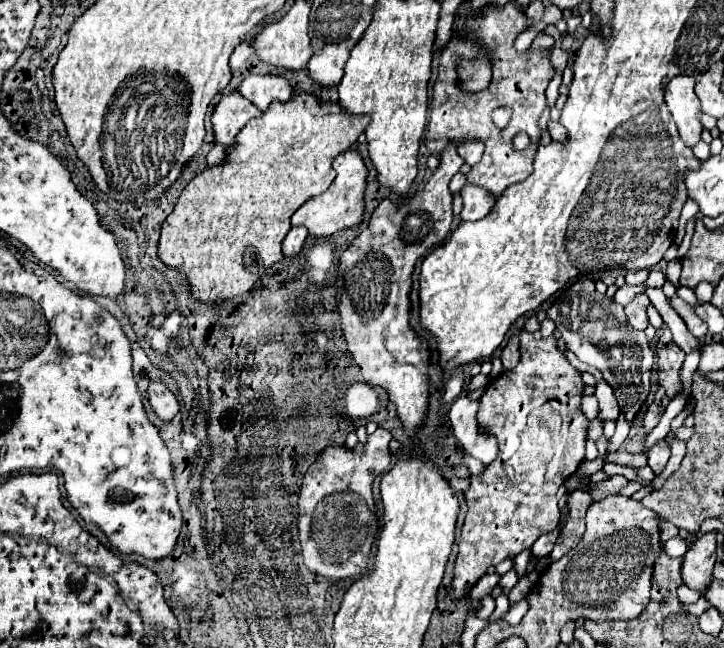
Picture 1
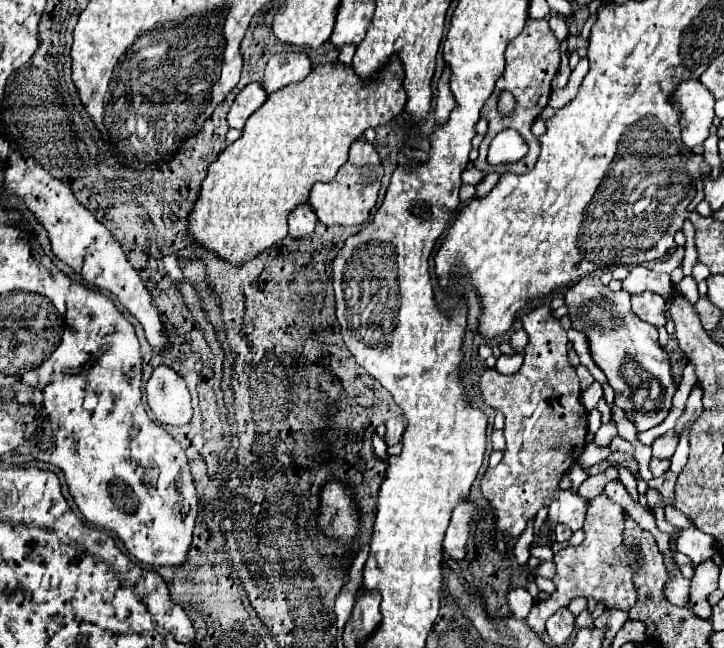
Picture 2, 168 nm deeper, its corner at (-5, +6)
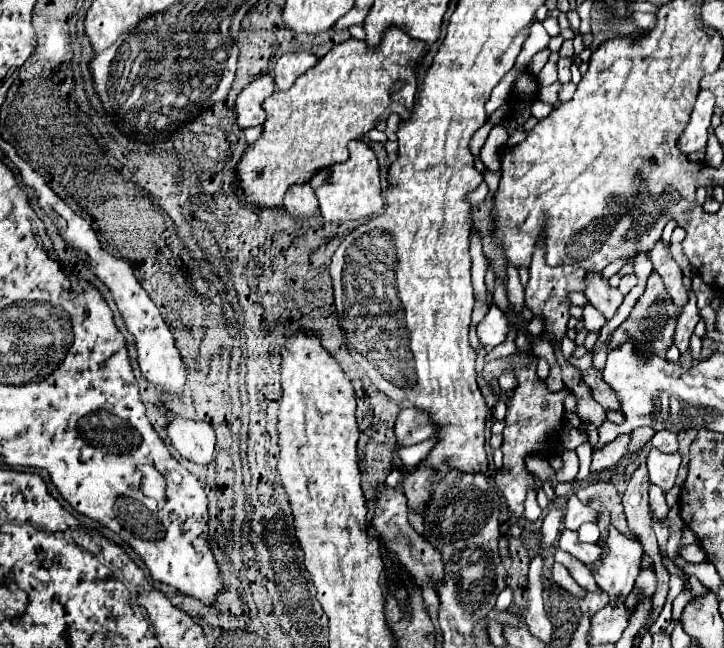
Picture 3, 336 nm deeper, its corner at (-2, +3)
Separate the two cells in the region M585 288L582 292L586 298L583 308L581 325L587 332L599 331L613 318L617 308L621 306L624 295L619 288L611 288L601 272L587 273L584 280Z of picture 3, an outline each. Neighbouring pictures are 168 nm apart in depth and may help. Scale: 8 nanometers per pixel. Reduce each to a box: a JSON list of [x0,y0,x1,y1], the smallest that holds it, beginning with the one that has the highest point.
[[582,272,624,322],[581,304,606,332]]

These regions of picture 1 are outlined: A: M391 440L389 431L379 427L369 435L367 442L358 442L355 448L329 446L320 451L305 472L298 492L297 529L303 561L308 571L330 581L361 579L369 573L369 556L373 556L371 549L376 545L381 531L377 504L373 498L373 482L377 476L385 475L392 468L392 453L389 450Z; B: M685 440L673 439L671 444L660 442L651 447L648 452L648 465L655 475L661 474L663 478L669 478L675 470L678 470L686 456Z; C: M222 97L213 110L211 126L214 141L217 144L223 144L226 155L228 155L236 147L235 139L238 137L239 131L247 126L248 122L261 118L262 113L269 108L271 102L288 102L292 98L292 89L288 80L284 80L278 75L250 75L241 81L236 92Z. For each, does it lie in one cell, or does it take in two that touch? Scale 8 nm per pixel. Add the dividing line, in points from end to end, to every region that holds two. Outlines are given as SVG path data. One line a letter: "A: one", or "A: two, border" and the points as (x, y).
A: one
B: two, border (669, 445), (669, 457), (661, 473)
C: two, border (236, 92), (248, 99), (262, 112)

